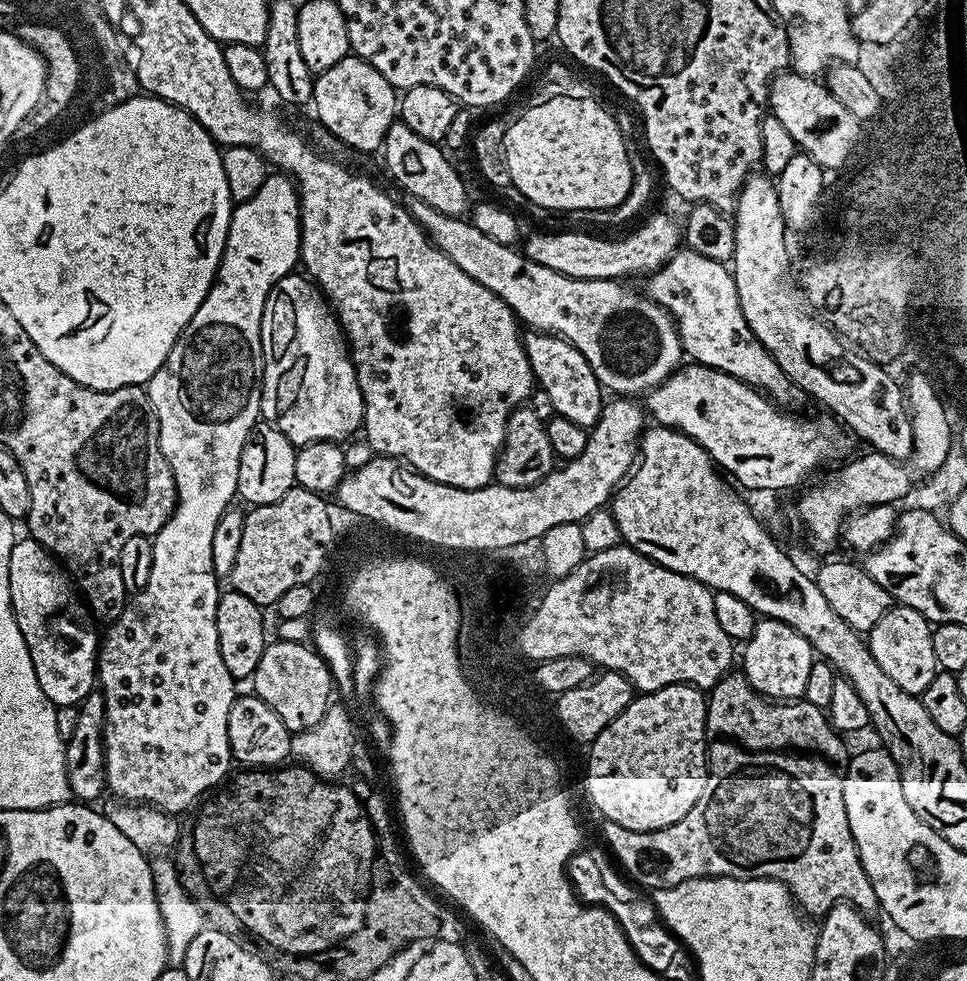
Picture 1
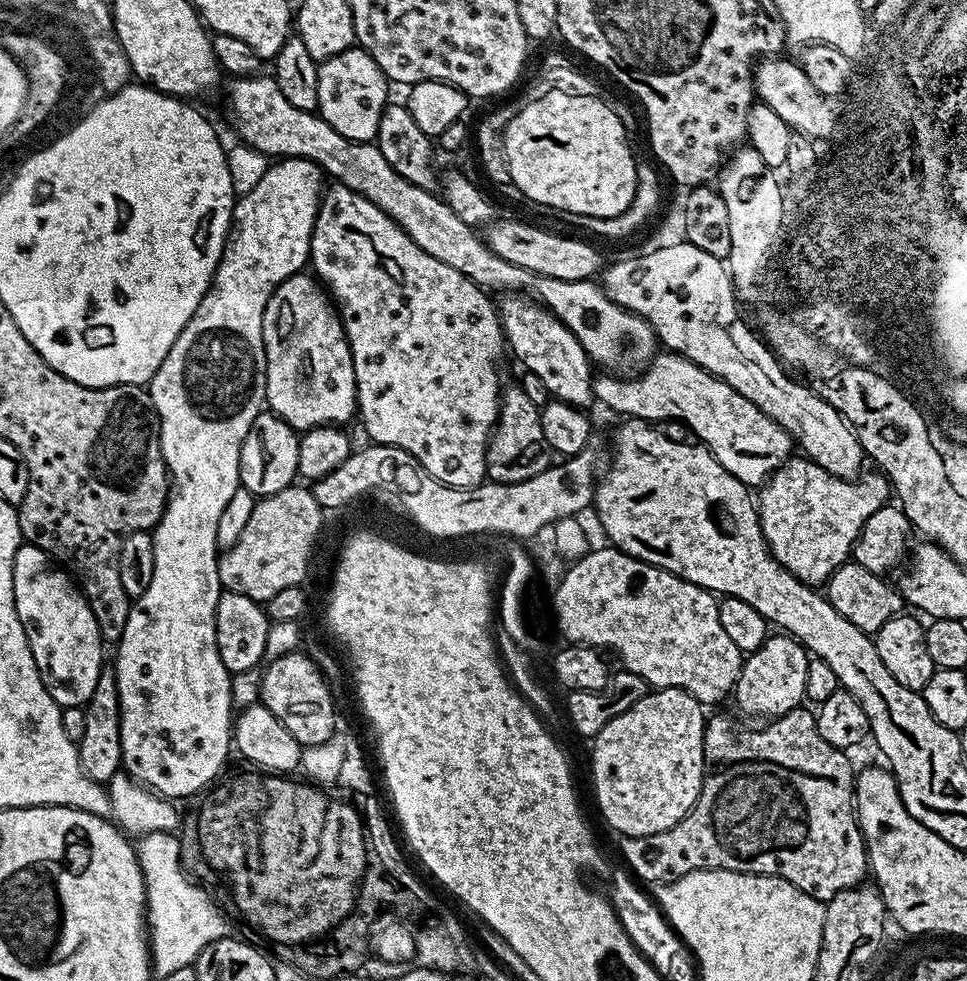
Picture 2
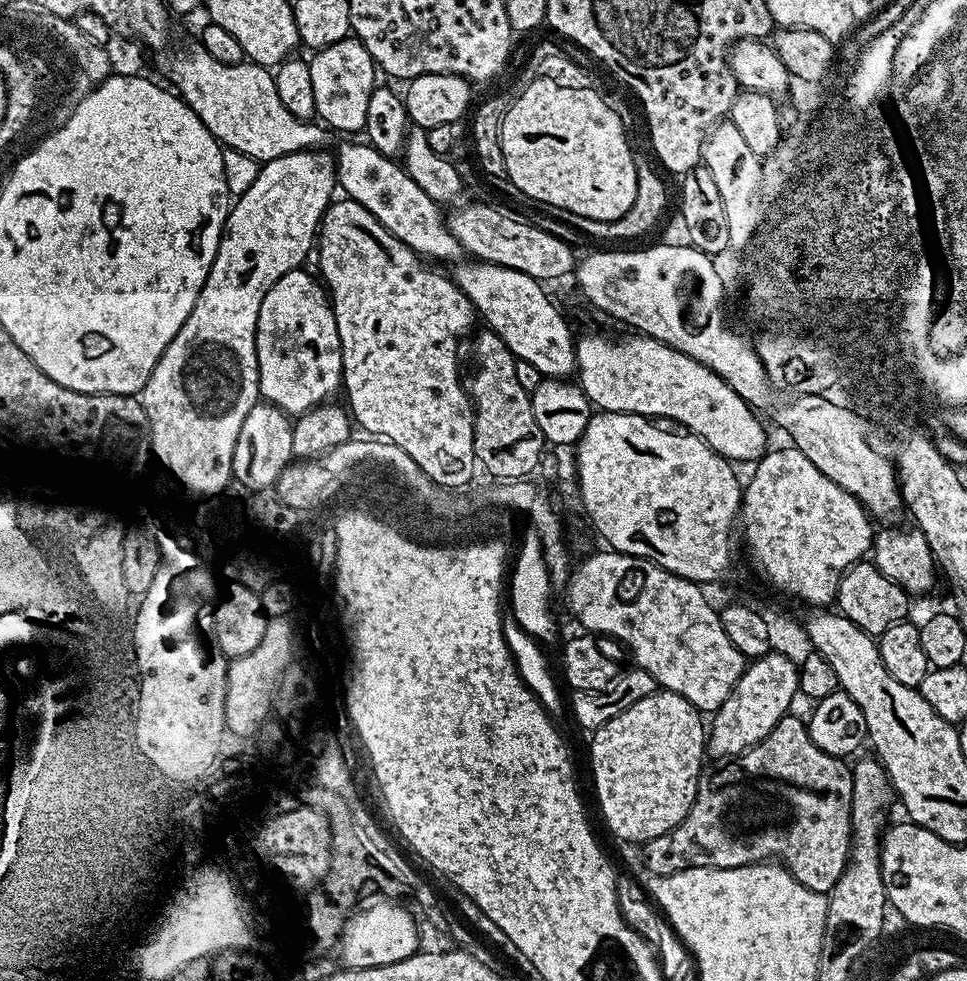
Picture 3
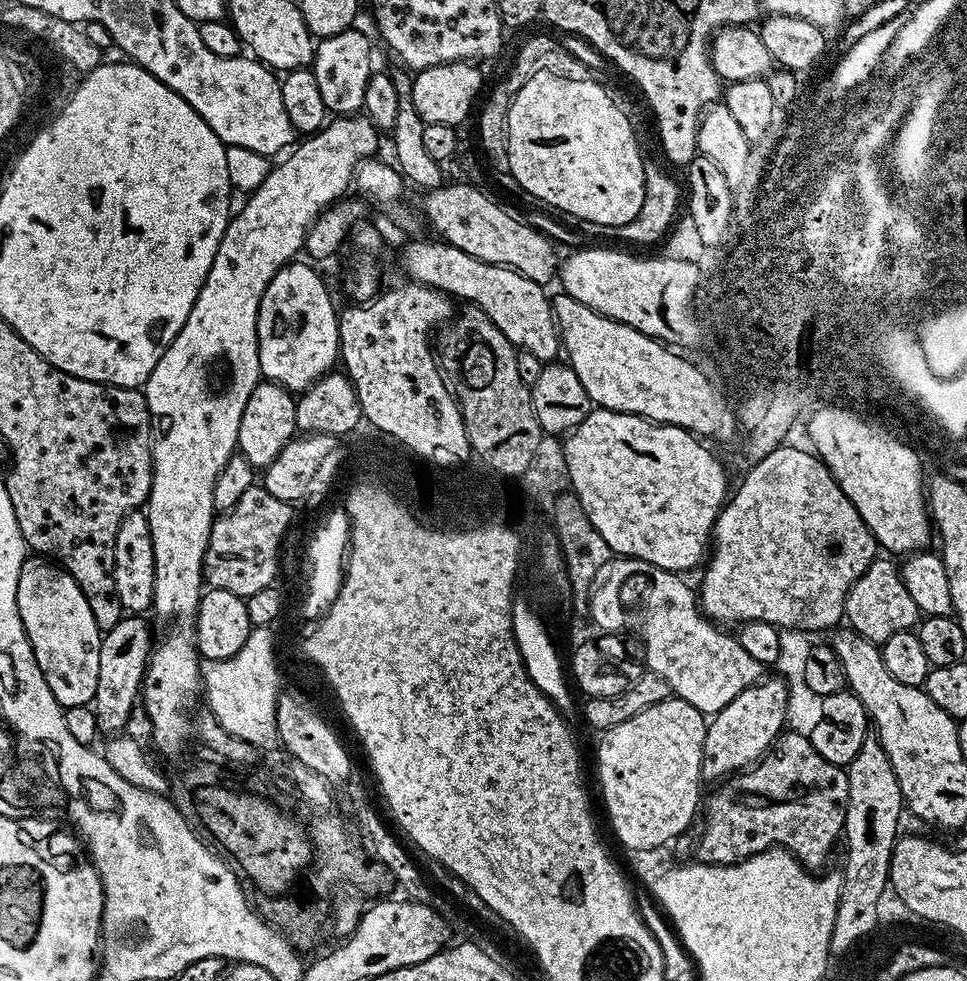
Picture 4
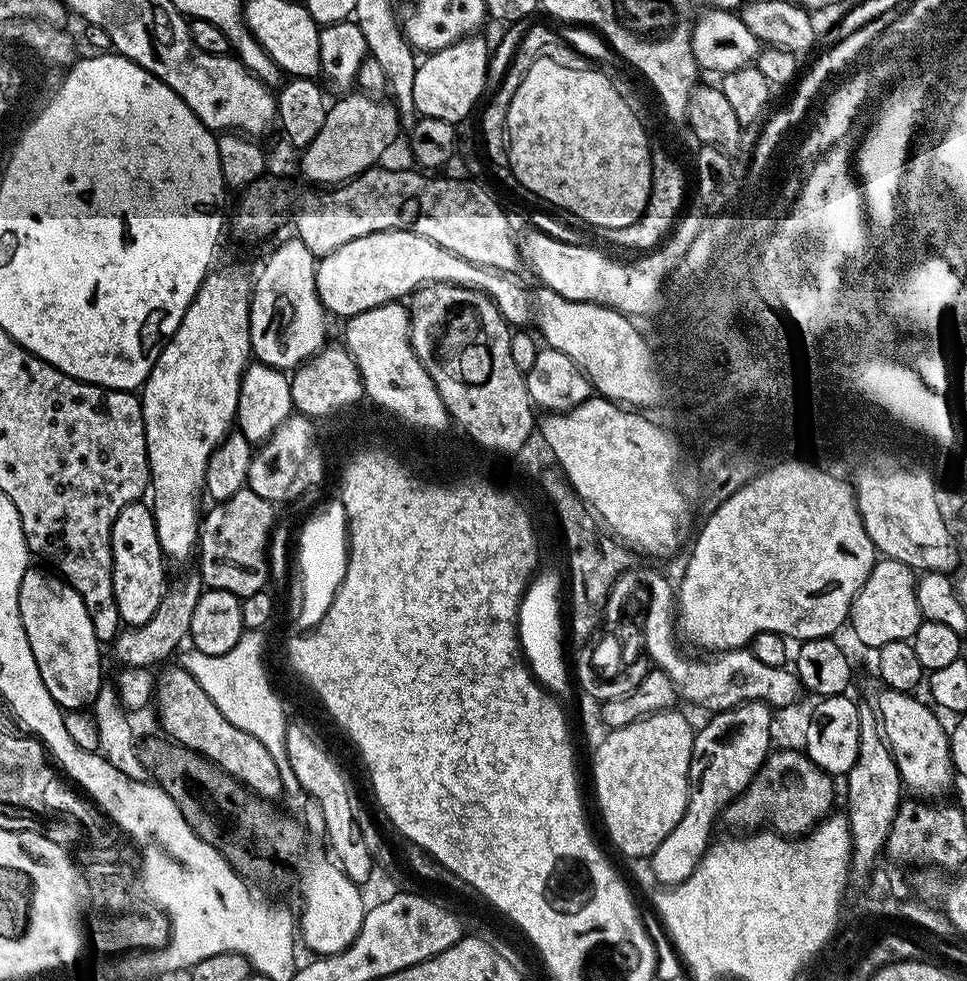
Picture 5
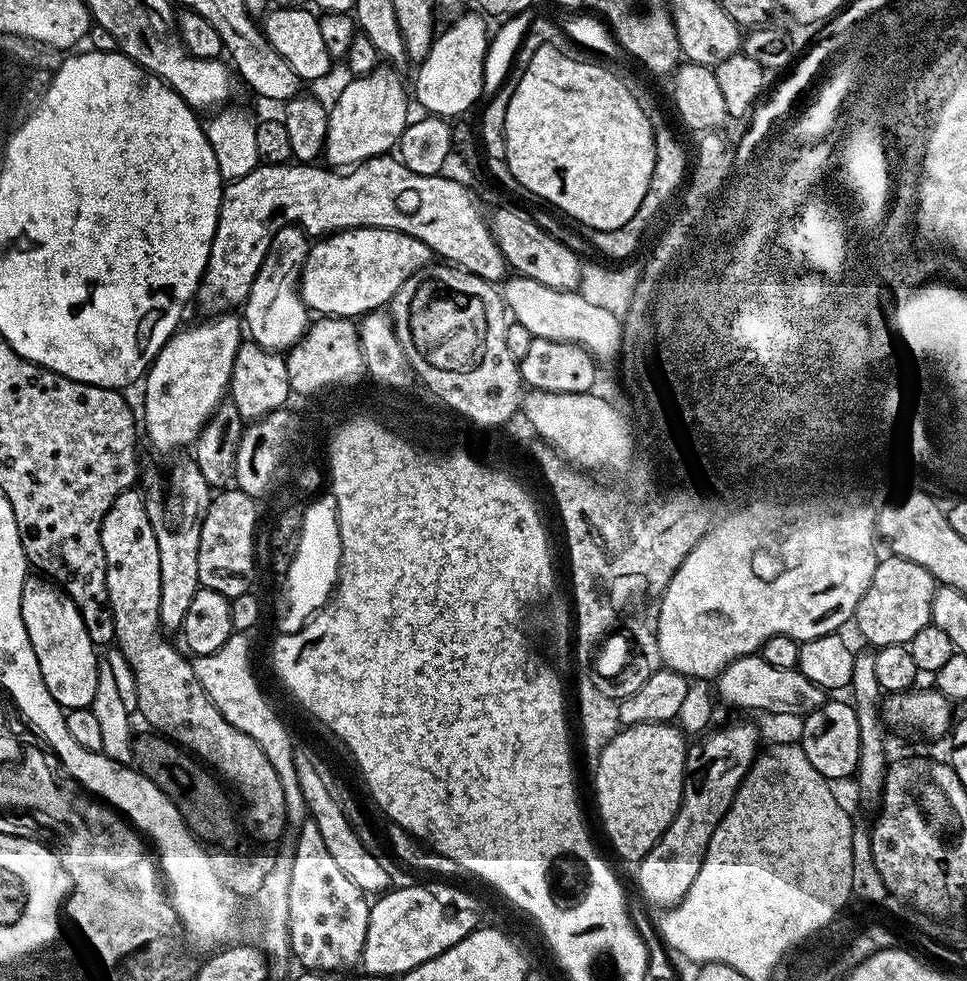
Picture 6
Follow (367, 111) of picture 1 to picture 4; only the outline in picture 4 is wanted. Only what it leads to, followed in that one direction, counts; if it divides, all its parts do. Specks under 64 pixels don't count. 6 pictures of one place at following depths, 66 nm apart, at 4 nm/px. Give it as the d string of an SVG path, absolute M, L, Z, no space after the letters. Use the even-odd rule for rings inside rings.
M355 27L348 28L333 36L323 37L316 44L316 55L313 56L310 70L322 90L322 102L326 102L329 113L356 114L363 109L366 82L372 77L372 44L356 32Z

